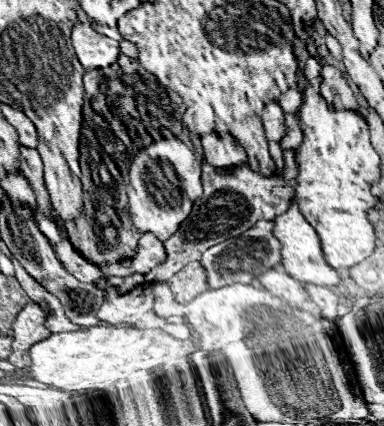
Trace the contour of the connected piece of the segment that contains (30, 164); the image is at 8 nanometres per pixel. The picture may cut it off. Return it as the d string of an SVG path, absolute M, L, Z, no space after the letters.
M22 148L20 150L22 156L20 156L20 162L22 162L22 176L30 182L30 186L34 188L36 196L38 196L38 208L40 212L44 212L44 216L52 218L52 204L50 204L50 196L48 196L48 190L44 186L44 172L42 172L42 160L40 160L40 154L38 150L32 150L32 148Z

